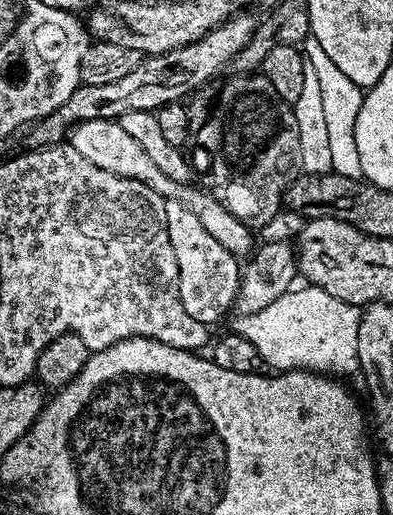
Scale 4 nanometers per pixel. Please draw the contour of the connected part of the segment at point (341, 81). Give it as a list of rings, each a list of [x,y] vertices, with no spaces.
[[[312,36],[304,39],[303,53],[307,60],[312,61],[316,76],[320,83],[323,96],[324,123],[326,124],[327,147],[331,148],[332,173],[339,176],[361,178],[363,164],[359,164],[359,148],[355,148],[355,116],[359,116],[359,108],[363,97],[362,87],[355,84],[339,69],[329,57],[327,51]]]

